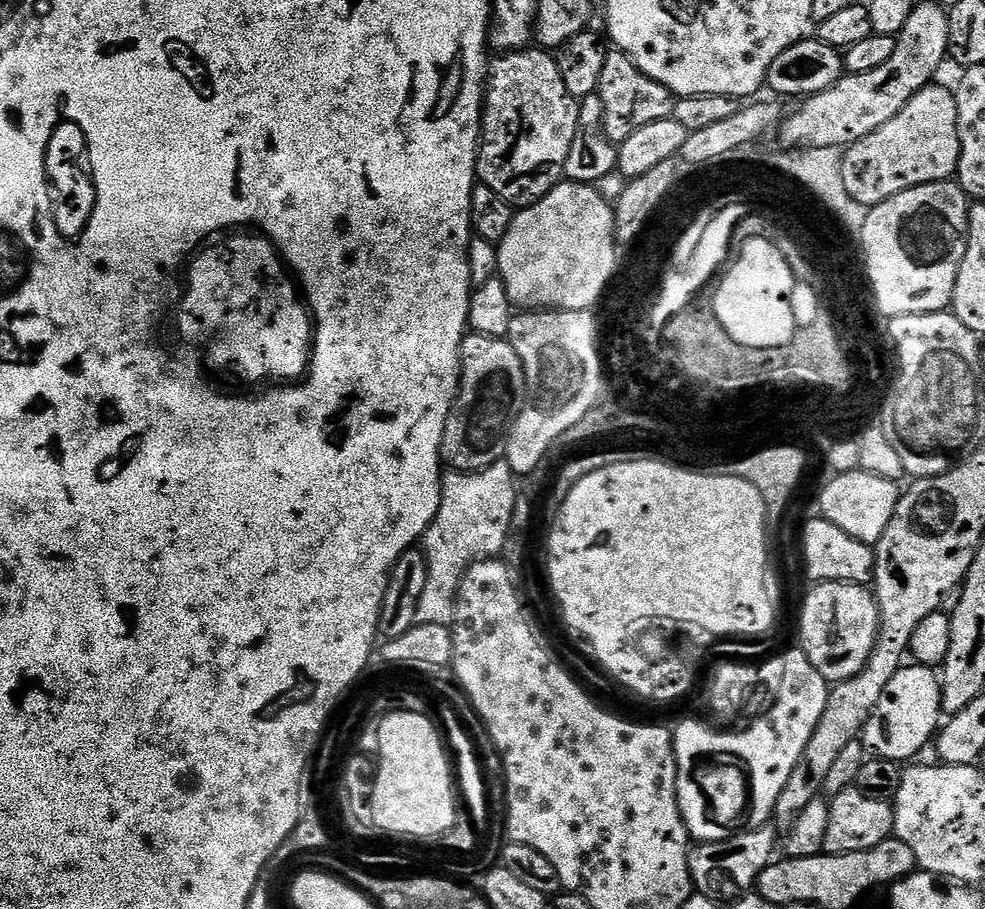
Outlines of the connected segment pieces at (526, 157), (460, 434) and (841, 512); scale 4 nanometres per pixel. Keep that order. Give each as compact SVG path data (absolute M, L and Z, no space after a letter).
M529 46L522 52L497 55L489 63L484 90L484 115L480 126L480 146L476 153L479 183L490 186L494 194L506 198L513 206L537 204L545 194L561 183L570 146L578 130L580 100L566 90L562 74L558 74L555 55L551 51Z
M465 335L460 347L460 388L446 418L444 437L440 443L440 455L449 469L457 472L480 472L505 459L510 417L514 412L512 372L520 371L518 354L507 339L499 336Z
M863 470L833 475L833 480L820 492L820 512L823 519L834 522L838 530L846 530L850 538L858 538L864 544L875 545L882 538L886 526L890 526L890 518L894 518L894 510L902 495L902 488L895 480L878 478L878 474L870 474Z

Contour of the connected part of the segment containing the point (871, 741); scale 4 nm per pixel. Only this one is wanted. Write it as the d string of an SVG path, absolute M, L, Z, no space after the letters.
M912 662L900 668L894 678L890 678L882 698L878 698L878 706L874 706L872 717L866 722L862 743L873 757L908 762L916 758L911 756L918 755L927 744L929 747L933 743L941 724L940 678L937 669Z

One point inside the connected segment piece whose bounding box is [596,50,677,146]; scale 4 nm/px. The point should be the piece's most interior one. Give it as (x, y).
(630, 100)

